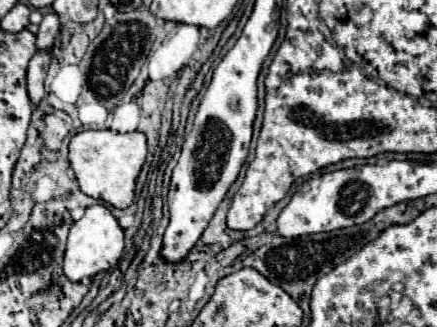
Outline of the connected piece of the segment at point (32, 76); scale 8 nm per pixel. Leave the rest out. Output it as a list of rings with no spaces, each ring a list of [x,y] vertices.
[[[49,49],[37,51],[29,61],[29,67],[27,67],[27,91],[29,91],[29,97],[31,97],[33,105],[37,105],[45,95],[43,81],[45,81],[49,63],[51,63]]]

